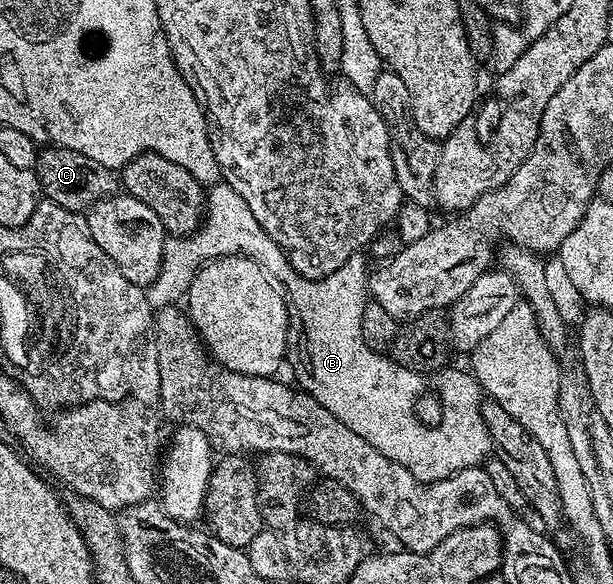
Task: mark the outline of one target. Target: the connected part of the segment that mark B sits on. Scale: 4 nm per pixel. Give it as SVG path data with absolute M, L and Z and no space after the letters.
M225 181L215 182L206 191L206 210L197 229L188 235L167 238L160 261L160 273L154 284L145 288L150 306L155 309L173 307L179 301L185 300L198 270L209 260L223 259L225 255L246 255L249 259L255 259L281 284L288 296L289 306L298 310L296 323L302 326L302 336L298 339L296 354L302 359L302 367L310 367L310 388L306 390L306 394L314 396L317 403L322 403L324 409L344 421L344 425L348 425L352 433L360 433L364 441L380 449L380 453L395 459L400 465L409 467L411 473L419 479L433 481L455 475L457 471L466 468L466 439L490 439L488 425L484 423L482 416L484 396L480 388L474 387L474 379L468 372L443 369L433 376L433 390L438 394L443 416L440 417L439 426L423 426L419 424L415 411L418 399L424 394L421 385L423 376L416 371L404 371L399 363L388 361L385 354L372 353L361 339L360 321L364 306L362 264L367 259L365 254L348 257L348 261L340 265L338 273L328 273L328 277L323 279L304 278L300 273L296 273L296 269L292 269L282 247L276 245L276 241L268 237L268 233L264 233L260 221L256 221L252 209L248 209L248 201L244 201L244 197L240 197L240 193L236 193L236 189L232 189Z

